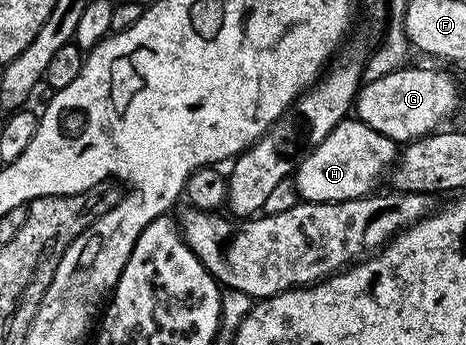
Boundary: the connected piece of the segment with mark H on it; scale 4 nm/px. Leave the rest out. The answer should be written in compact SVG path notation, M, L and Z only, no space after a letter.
M355 117L343 119L330 137L298 165L294 173L296 191L306 203L341 203L347 199L363 199L377 190L380 178L391 172L398 158L398 145L390 137L382 137L378 129L370 129Z

